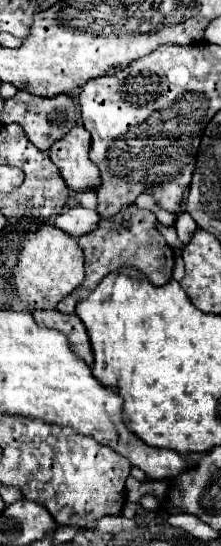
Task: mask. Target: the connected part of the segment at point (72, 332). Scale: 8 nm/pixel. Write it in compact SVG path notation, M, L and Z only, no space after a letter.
M37 309L37 311L33 311L33 319L39 327L57 329L59 333L63 333L69 339L71 351L87 365L93 363L93 351L91 351L91 343L87 339L87 329L77 315L65 315L55 309L53 311Z

